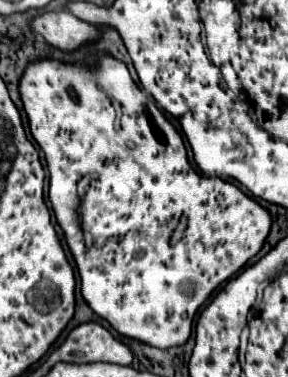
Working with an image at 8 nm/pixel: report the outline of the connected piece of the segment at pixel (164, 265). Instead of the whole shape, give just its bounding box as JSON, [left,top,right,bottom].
[19,51,271,349]

